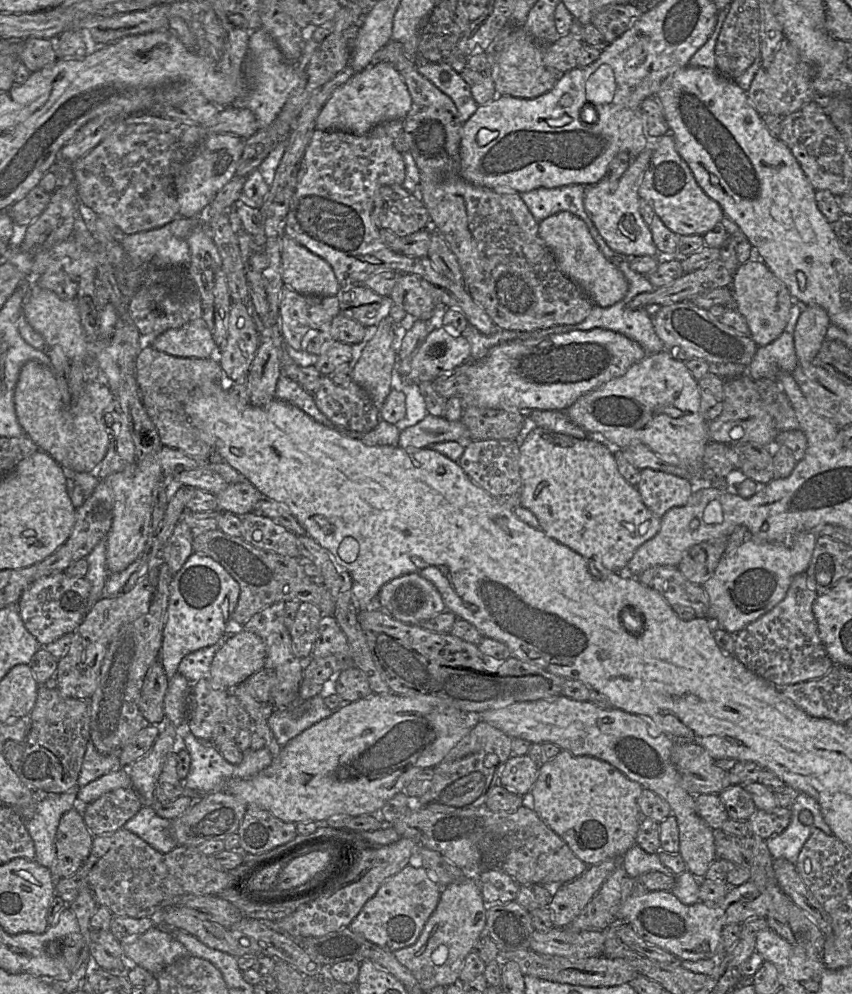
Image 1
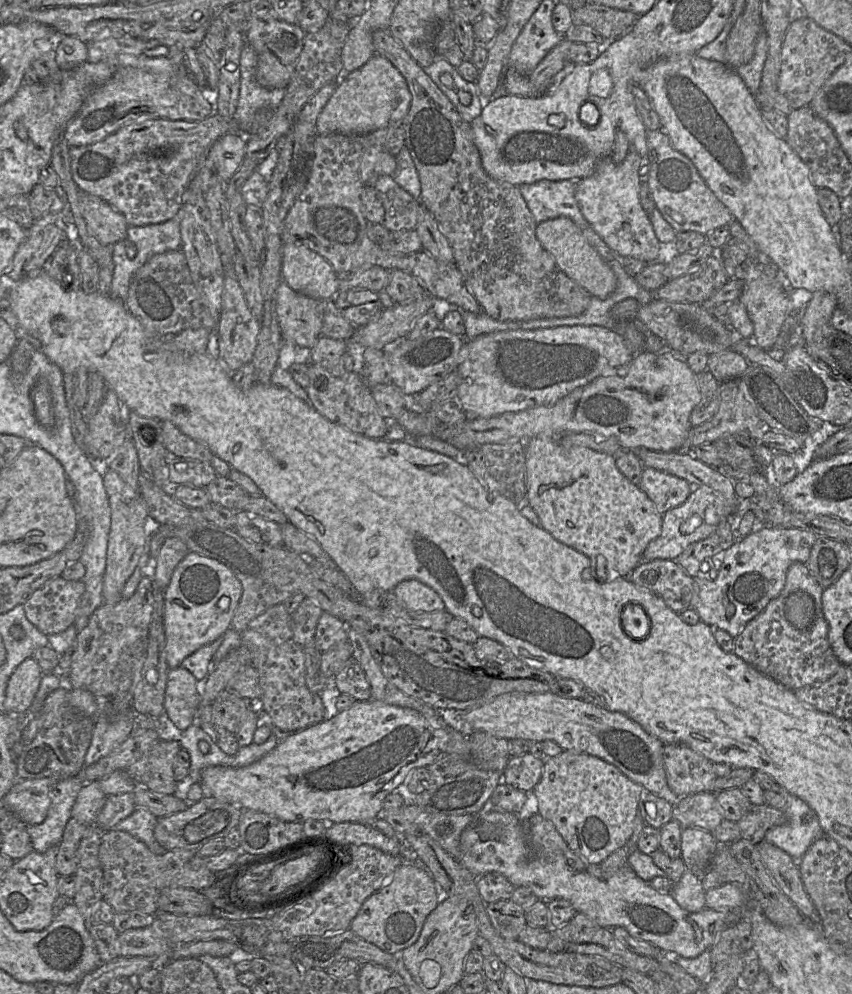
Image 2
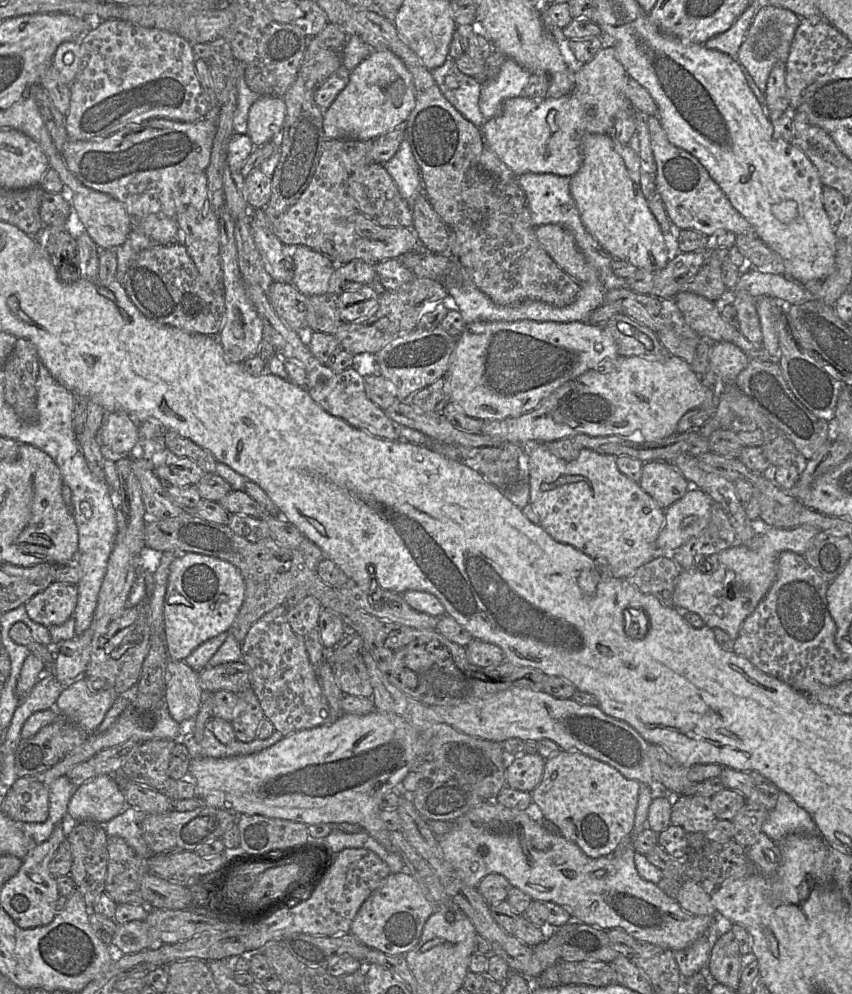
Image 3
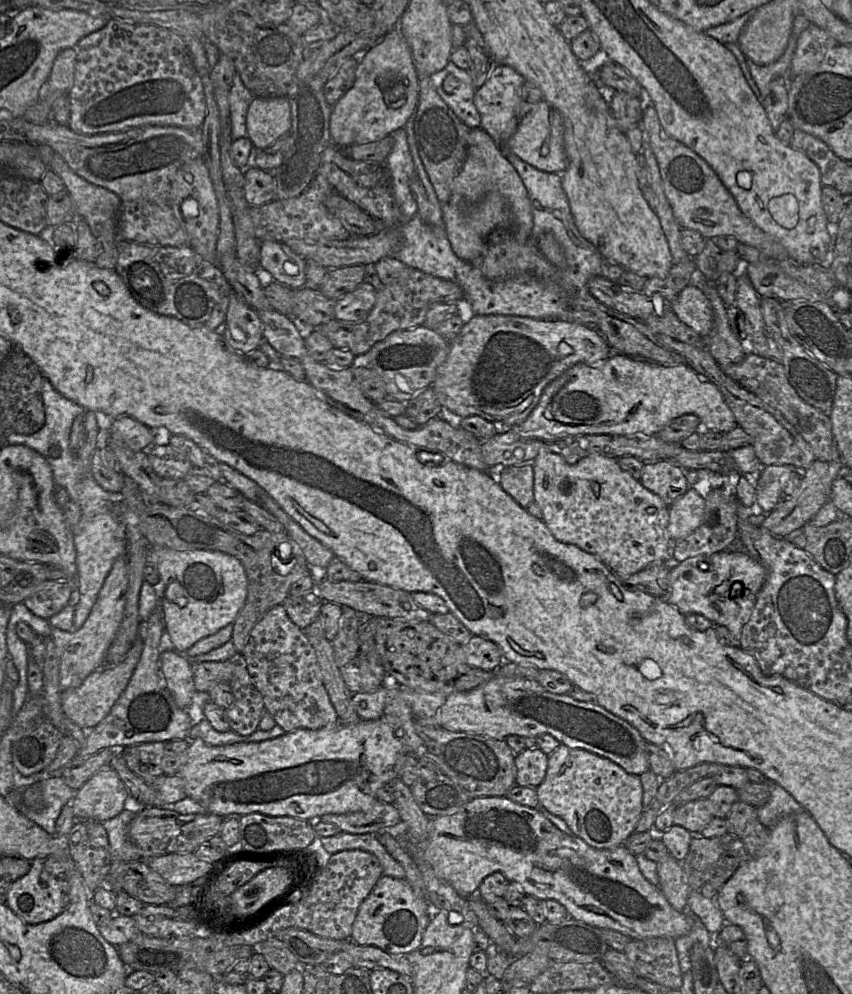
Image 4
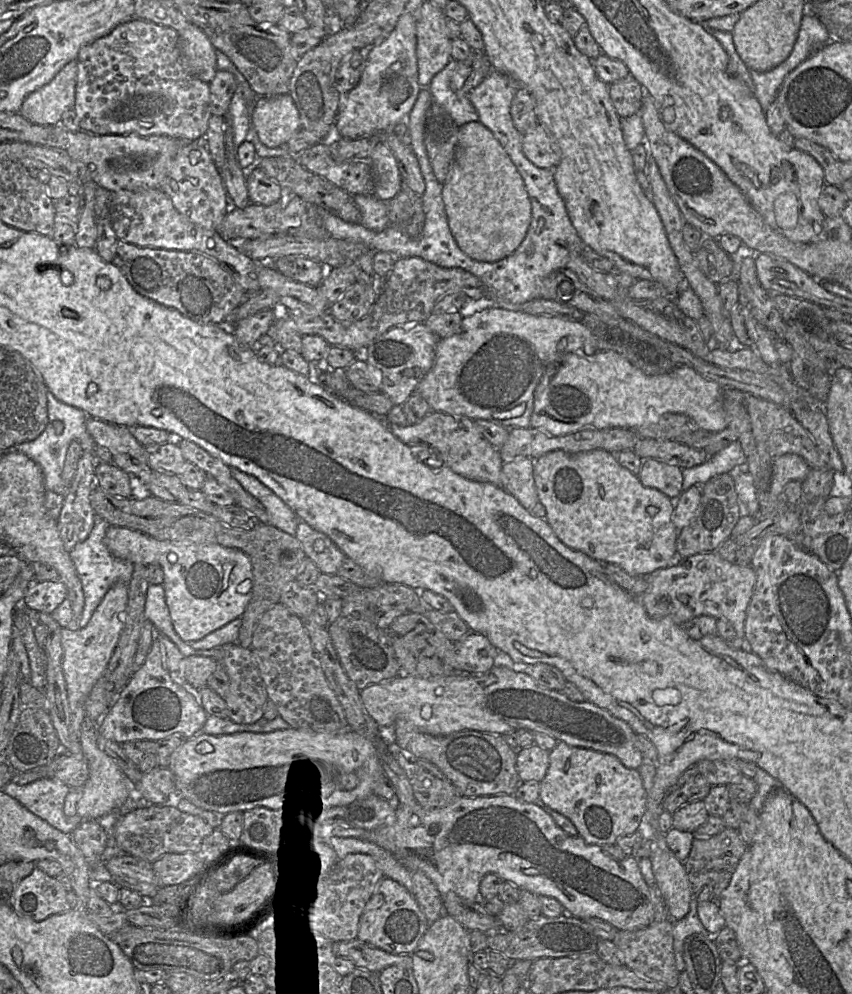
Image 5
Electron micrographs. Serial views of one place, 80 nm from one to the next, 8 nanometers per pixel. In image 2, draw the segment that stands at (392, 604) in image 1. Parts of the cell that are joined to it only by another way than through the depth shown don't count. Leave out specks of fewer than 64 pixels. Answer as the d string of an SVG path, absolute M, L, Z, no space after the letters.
M407 579L393 588L397 600L408 610L435 612L445 610L442 598L429 586L417 579Z

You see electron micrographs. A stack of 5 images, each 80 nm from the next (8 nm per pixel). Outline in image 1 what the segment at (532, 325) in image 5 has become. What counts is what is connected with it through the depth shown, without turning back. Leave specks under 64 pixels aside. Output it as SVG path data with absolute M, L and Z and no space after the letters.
M603 329L573 330L565 333L549 334L541 338L512 340L492 347L479 361L470 361L468 384L460 395L464 406L520 410L566 411L582 395L602 386L604 383L623 376L636 362L648 353L635 341L623 334Z

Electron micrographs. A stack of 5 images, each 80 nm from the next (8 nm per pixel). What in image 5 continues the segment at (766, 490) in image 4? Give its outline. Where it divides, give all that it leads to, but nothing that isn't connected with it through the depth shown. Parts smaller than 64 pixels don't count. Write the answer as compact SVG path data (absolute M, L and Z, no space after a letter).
M784 454L774 460L770 493L775 497L783 497L785 486L793 480L803 481L810 467L806 461L797 454Z

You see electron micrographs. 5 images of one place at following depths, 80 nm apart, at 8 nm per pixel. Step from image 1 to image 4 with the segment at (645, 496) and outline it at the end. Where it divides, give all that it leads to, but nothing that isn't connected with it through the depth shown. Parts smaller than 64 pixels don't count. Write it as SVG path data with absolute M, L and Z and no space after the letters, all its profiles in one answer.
M673 460L644 462L640 482L667 505L683 496L688 489L686 471Z

